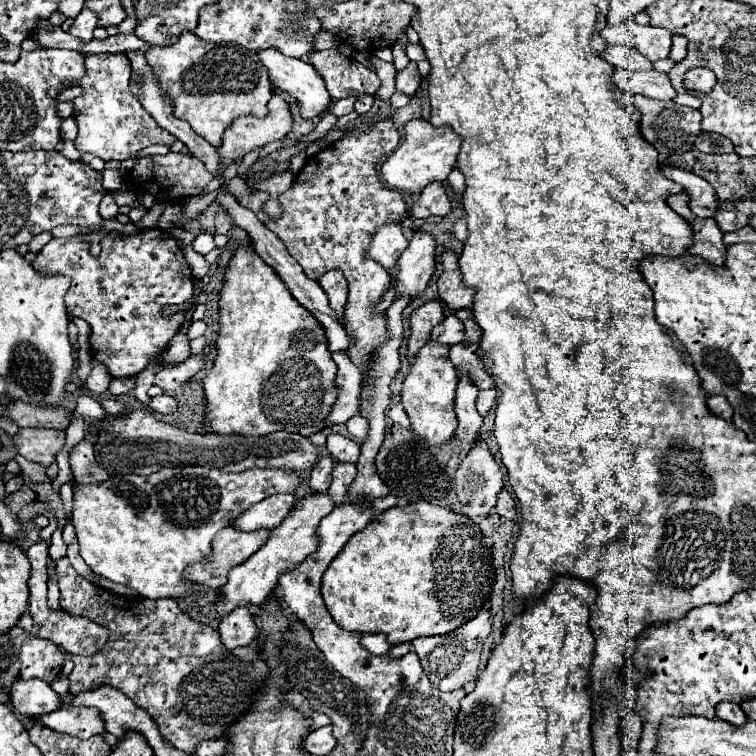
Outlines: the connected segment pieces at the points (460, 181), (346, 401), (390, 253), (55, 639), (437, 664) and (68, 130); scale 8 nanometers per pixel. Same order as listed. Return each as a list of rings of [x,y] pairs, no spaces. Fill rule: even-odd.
[[[454,167],[446,181],[448,181],[448,187],[452,187],[452,189],[454,189],[456,199],[460,201],[460,199],[462,199],[462,193],[464,193],[464,175],[460,173],[460,169],[456,169],[456,167]]]
[[[334,353],[332,357],[338,365],[338,375],[336,375],[338,397],[326,417],[326,425],[346,423],[350,417],[358,413],[358,407],[360,407],[362,373],[358,371],[358,367],[350,361],[346,353]]]
[[[384,225],[382,229],[378,229],[378,233],[372,239],[370,245],[370,257],[374,257],[378,263],[382,263],[384,267],[388,267],[390,277],[394,279],[398,275],[396,263],[398,257],[402,255],[402,251],[408,247],[408,239],[402,233],[400,225]]]
[[[38,541],[34,543],[28,551],[26,551],[30,563],[32,563],[32,575],[30,575],[30,581],[28,581],[28,589],[30,589],[30,599],[28,599],[28,611],[34,619],[34,625],[32,625],[32,635],[34,637],[40,637],[40,639],[48,639],[56,645],[60,645],[64,651],[72,653],[72,655],[94,655],[102,649],[102,645],[106,643],[108,639],[108,633],[102,625],[94,623],[94,621],[88,621],[86,617],[74,617],[70,613],[64,613],[64,611],[50,611],[48,605],[46,605],[46,563],[48,563],[48,545]]]
[[[486,601],[482,611],[474,619],[460,625],[458,629],[446,635],[414,639],[412,645],[420,657],[420,663],[428,679],[442,691],[452,691],[452,689],[462,687],[468,681],[476,681],[482,645],[484,645],[484,639],[490,635],[490,629],[492,629],[492,611],[490,611],[490,601]]]
[[[74,117],[64,119],[62,125],[60,125],[60,137],[62,137],[62,139],[70,139],[70,141],[74,141],[76,135],[78,135],[78,127],[76,127]]]

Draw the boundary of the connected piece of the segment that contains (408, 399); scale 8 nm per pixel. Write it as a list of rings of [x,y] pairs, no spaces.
[[[428,341],[418,351],[416,361],[410,367],[410,371],[402,383],[402,391],[400,391],[400,399],[410,417],[412,429],[422,439],[426,439],[430,445],[444,445],[446,441],[450,441],[454,437],[454,429],[458,425],[456,413],[454,413],[454,393],[456,393],[456,385],[458,385],[458,371],[450,363],[448,349],[450,349],[448,345]]]

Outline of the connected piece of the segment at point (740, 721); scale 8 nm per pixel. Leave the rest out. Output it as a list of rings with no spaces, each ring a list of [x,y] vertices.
[[[732,701],[718,705],[716,715],[718,715],[718,719],[728,721],[728,723],[732,723],[732,725],[744,725],[744,723],[748,721],[748,717],[746,717],[744,711],[740,709],[740,705],[738,705],[738,703],[732,703]]]

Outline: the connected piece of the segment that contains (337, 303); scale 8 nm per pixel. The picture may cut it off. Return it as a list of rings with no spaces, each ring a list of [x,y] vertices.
[[[338,269],[328,271],[326,275],[322,275],[322,279],[318,283],[324,289],[324,293],[328,295],[330,307],[338,313],[338,317],[344,317],[346,301],[348,301],[348,281],[342,275],[342,271],[338,271]]]

